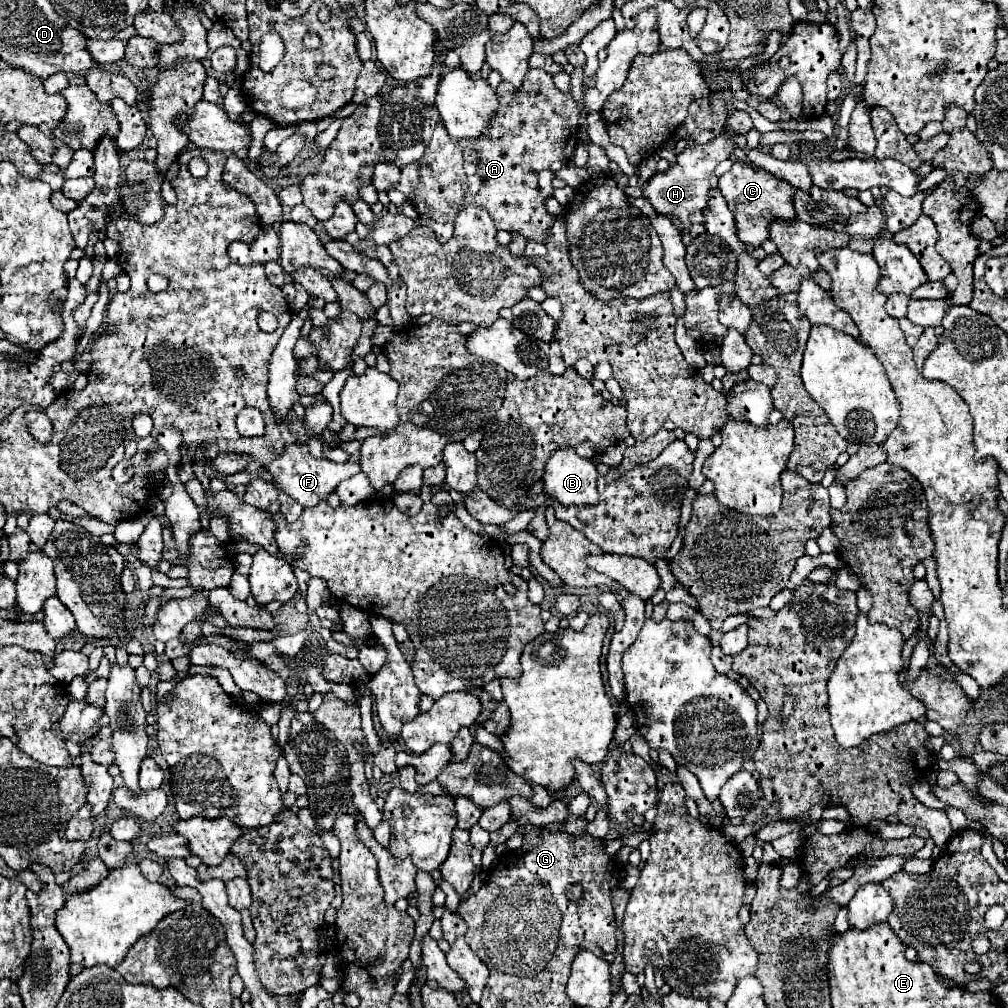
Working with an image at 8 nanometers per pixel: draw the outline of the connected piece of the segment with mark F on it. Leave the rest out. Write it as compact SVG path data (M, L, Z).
M285 445L283 453L267 463L267 471L275 477L275 487L291 495L303 507L315 507L321 503L343 479L361 471L359 463L331 463L327 459L315 459L309 455L307 445Z

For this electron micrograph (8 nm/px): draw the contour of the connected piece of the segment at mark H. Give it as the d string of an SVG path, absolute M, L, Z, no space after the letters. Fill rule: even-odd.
M719 135L717 139L709 141L707 145L691 143L683 153L677 155L677 163L669 167L665 173L655 173L647 189L643 189L643 197L653 205L653 209L661 215L677 215L681 219L683 231L689 231L689 213L701 211L701 207L707 205L709 199L709 179L713 175L713 169L723 161L729 159L735 143L727 139L725 135Z

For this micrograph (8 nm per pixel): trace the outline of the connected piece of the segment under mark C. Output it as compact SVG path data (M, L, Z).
M737 159L733 167L725 175L721 175L719 191L725 197L729 211L733 211L735 215L737 235L745 245L759 247L769 237L769 223L773 219L795 219L795 209L793 209L795 187L789 187L789 183L785 183L783 179L769 175L769 171L755 169L745 161Z

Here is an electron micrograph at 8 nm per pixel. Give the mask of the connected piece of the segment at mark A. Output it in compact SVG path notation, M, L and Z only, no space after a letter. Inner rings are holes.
M531 69L525 79L531 79L531 89L513 89L511 83L497 87L499 109L485 135L473 141L451 141L445 127L437 125L423 157L401 167L397 189L417 209L421 225L435 231L439 243L451 239L453 219L467 205L485 207L498 230L519 231L527 239L545 243L553 217L545 211L537 175L543 169L557 171L571 163L583 113L571 91L557 91L547 71Z

